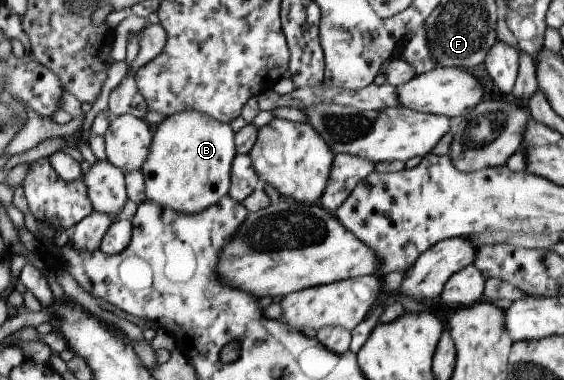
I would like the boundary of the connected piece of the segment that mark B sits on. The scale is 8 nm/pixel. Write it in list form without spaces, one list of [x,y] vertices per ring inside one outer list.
[[[193,110],[165,118],[153,126],[152,144],[139,170],[144,175],[145,201],[178,214],[195,215],[208,210],[229,195],[236,155],[235,133],[230,124]]]

